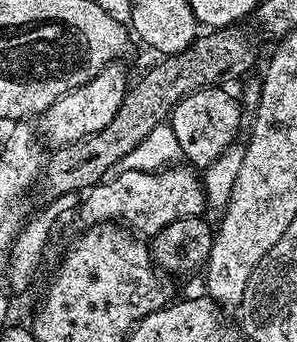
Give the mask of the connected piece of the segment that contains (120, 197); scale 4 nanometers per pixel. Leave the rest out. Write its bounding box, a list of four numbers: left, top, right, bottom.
[81,163,206,239]

